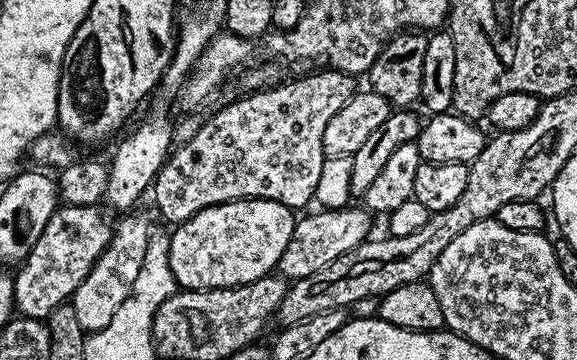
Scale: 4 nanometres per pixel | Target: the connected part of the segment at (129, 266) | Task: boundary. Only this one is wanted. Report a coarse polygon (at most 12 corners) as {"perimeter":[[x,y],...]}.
{"perimeter":[[127,213],[69,302],[84,333],[129,297],[153,226]]}

